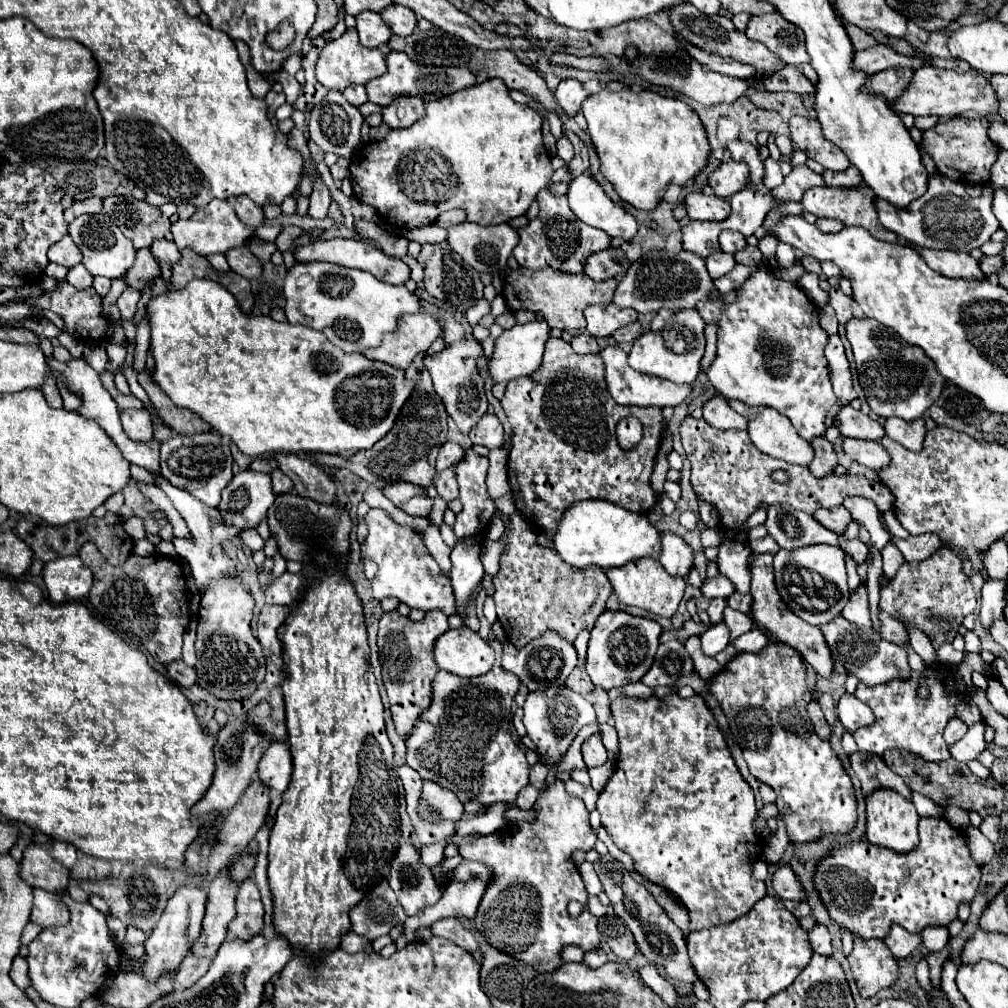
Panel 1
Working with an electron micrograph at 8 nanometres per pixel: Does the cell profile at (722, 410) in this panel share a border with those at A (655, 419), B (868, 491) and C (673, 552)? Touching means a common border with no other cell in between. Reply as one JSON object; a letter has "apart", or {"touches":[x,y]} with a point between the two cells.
{"A":"apart","B":{"touches":[719,428]},"C":"apart"}

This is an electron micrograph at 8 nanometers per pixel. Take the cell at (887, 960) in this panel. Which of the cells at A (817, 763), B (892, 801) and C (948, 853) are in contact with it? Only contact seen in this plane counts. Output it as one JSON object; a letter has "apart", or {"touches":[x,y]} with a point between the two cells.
{"A":"apart","B":"apart","C":{"touches":[866,937]}}

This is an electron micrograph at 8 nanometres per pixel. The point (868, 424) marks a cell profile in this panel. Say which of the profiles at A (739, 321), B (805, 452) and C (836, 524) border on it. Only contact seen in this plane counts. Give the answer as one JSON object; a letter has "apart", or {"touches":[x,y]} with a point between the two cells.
{"A":{"touches":[836,415]},"B":"apart","C":"apart"}

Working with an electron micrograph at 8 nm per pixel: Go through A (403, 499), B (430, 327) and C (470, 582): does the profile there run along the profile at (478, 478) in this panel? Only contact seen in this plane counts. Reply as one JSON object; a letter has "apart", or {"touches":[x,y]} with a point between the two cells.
{"A":"apart","B":"apart","C":{"touches":[470,535]}}

